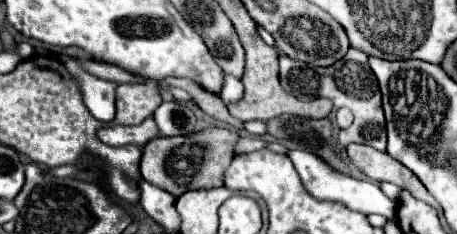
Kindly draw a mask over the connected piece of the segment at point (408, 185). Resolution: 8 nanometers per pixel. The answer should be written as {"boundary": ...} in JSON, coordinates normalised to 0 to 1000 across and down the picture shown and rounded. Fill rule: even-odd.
{"boundary":[[[766,615],[757,632],[761,684],[792,726],[810,769],[818,778],[858,778],[875,795],[880,812],[893,812],[906,846],[937,863],[941,880],[954,880],[954,855],[937,829],[937,812],[923,795],[923,778],[871,684],[853,675],[845,650],[827,650],[814,624],[796,615]]]}

